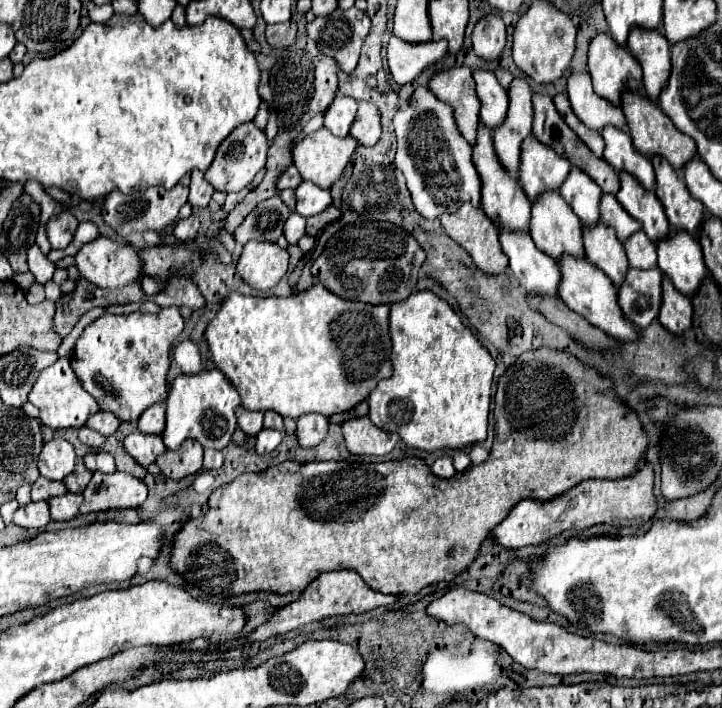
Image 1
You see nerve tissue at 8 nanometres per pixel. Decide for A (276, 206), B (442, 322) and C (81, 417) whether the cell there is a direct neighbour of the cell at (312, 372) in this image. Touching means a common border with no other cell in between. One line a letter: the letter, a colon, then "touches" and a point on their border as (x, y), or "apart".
A: apart
B: touches (389, 354)
C: apart

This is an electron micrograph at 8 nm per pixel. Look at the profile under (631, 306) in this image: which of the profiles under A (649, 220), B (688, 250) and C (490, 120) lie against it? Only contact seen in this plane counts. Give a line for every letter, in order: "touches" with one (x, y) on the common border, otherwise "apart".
A: apart
B: touches (660, 270)
C: apart

